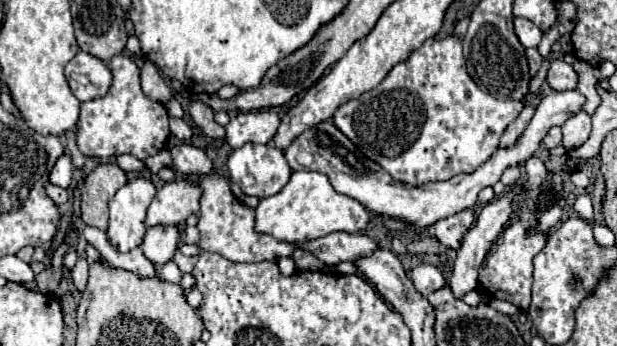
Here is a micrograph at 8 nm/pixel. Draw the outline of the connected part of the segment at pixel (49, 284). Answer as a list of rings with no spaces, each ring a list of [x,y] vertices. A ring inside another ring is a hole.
[[[59,245],[57,251],[53,253],[53,261],[51,261],[51,269],[45,269],[43,273],[39,273],[35,277],[35,281],[25,283],[27,289],[39,291],[39,293],[55,293],[55,289],[59,287],[59,279],[61,279],[61,267],[63,267],[63,255],[67,253],[69,245]]]

